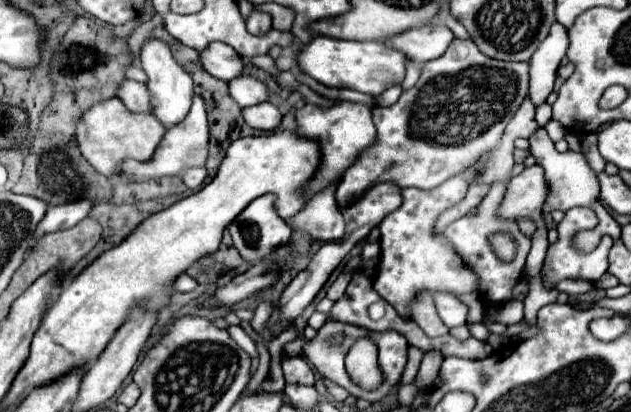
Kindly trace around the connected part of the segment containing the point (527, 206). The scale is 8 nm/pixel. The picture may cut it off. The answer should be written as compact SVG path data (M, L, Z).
M539 165L527 167L521 175L513 177L507 185L505 199L499 207L499 215L505 219L531 217L539 227L539 217L543 203L549 195L549 183L545 181L543 169Z

